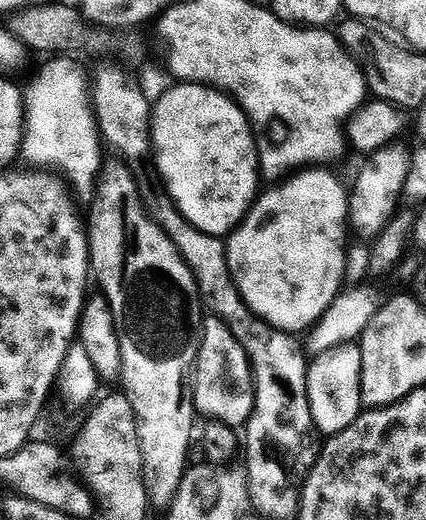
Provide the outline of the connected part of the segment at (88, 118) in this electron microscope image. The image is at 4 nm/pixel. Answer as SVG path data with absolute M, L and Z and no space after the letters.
M49 68L44 69L39 83L25 94L22 157L31 161L28 163L38 164L43 168L58 168L76 187L94 187L105 158L104 155L99 155L101 135L96 112L94 110L87 114L90 103L92 102L83 102L83 82L79 82L75 74L67 74L67 78L59 74L59 78L54 78Z

